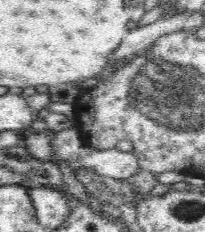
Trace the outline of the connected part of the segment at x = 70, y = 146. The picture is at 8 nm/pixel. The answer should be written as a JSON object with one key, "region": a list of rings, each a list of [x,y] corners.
{"region":[[[76,127],[54,134],[52,139],[52,161],[63,161],[74,171],[90,169],[99,175],[127,180],[137,175],[139,162],[132,152],[117,148],[98,150],[91,148],[79,136]]]}

